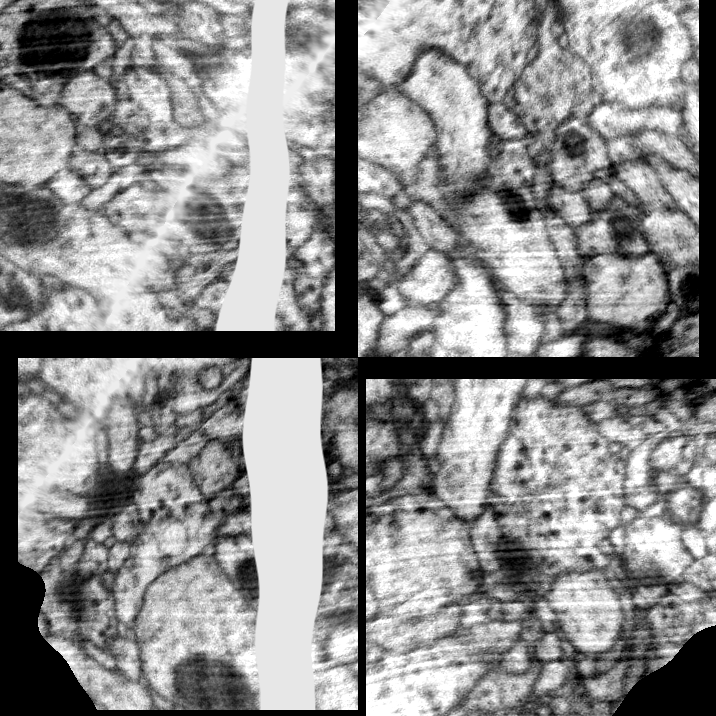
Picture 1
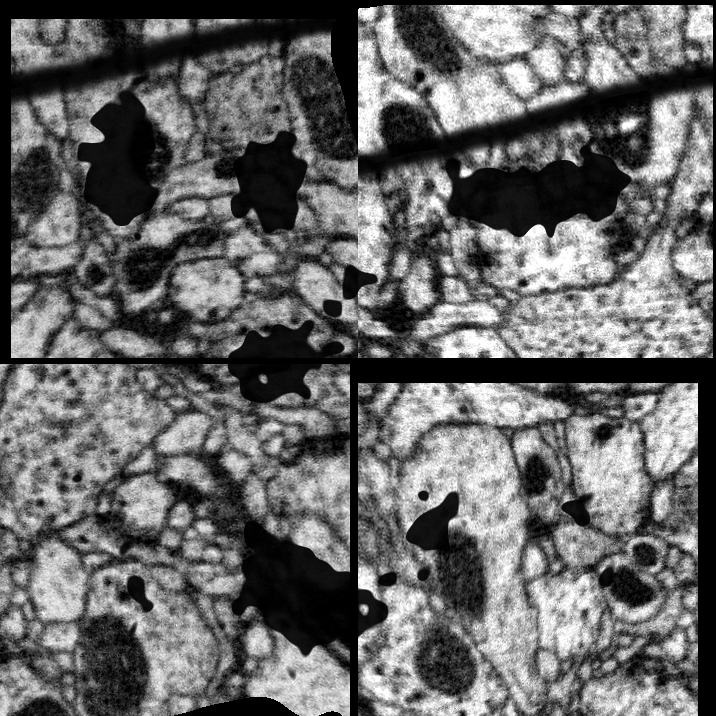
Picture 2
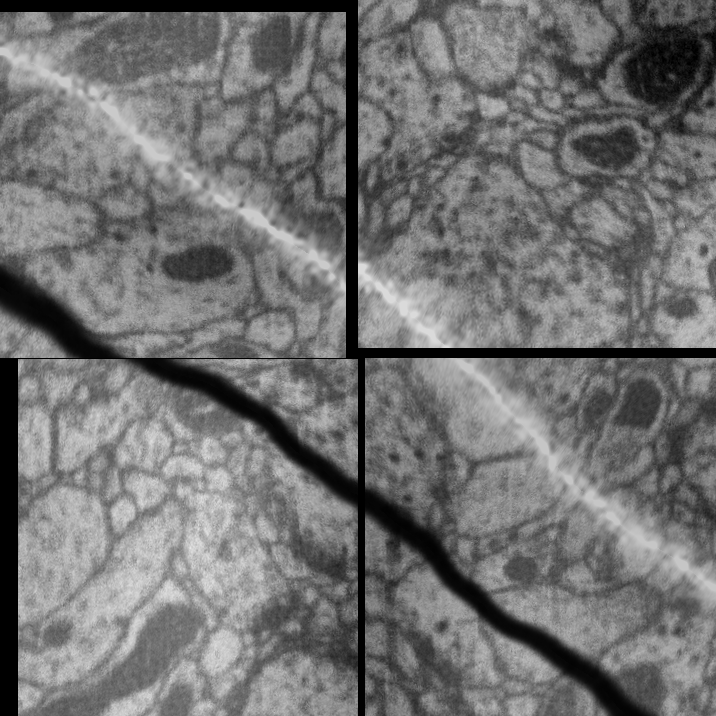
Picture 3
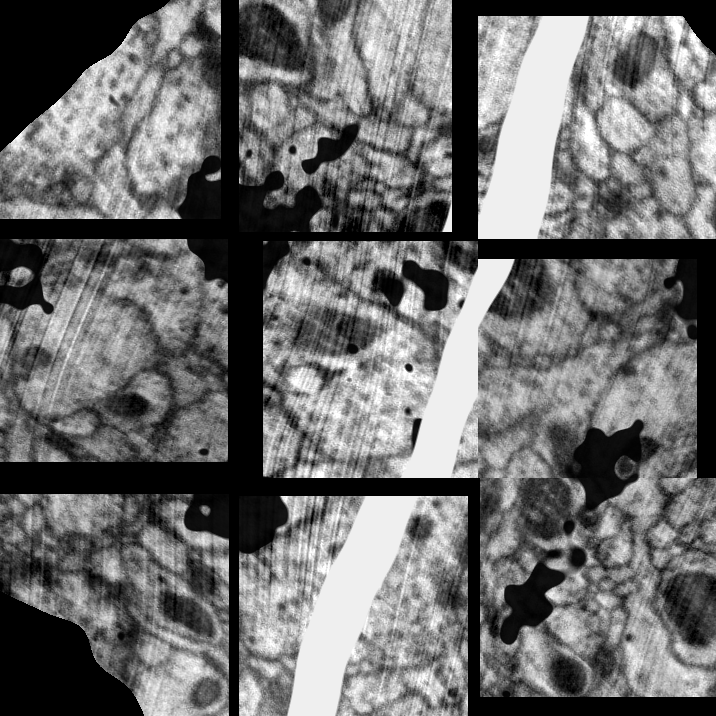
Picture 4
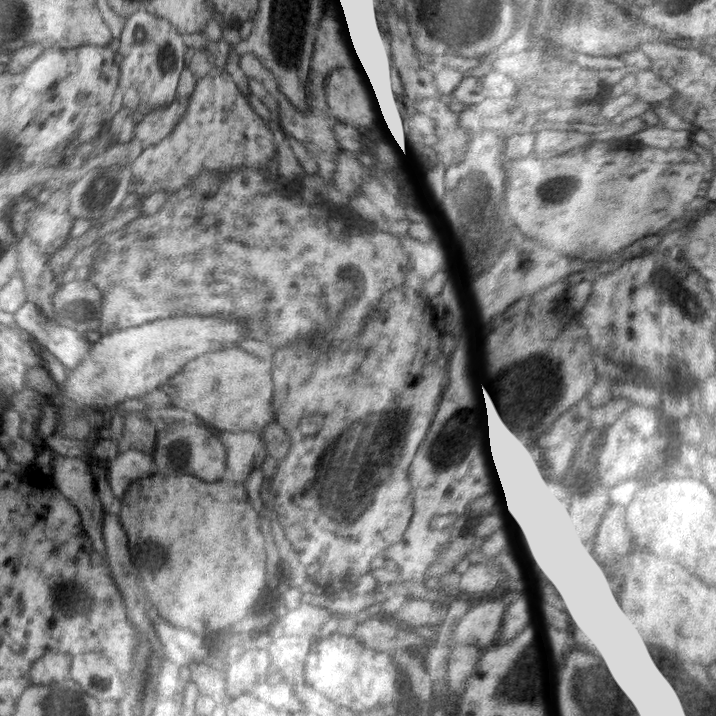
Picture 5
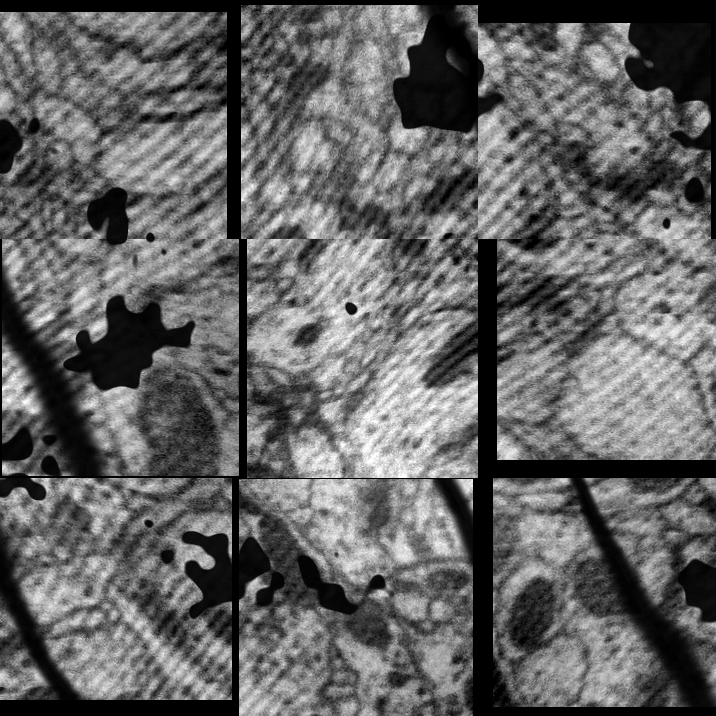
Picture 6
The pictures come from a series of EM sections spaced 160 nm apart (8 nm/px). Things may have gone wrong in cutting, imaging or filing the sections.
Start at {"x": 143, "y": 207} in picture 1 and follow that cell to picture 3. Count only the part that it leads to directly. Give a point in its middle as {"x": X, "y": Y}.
{"x": 145, "y": 442}

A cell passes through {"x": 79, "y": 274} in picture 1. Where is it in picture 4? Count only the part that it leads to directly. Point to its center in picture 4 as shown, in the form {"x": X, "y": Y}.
{"x": 387, "y": 29}

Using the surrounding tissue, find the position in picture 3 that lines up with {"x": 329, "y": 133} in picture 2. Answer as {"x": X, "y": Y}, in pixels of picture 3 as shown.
{"x": 192, "y": 35}

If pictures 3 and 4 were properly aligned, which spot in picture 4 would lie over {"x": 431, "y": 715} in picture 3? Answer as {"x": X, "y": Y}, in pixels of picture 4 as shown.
{"x": 75, "y": 214}

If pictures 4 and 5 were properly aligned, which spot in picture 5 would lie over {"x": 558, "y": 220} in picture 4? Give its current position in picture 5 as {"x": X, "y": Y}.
{"x": 604, "y": 406}

